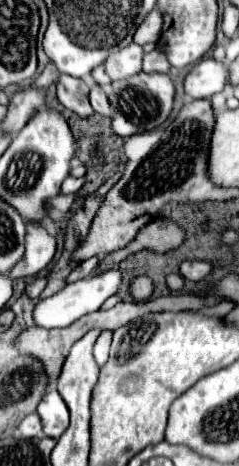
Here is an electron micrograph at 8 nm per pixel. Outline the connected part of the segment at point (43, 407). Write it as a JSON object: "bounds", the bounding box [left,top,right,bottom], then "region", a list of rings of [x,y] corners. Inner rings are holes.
{"bounds":[38,387,70,439],"region":[[[50,387],[46,397],[42,397],[42,401],[38,405],[38,415],[42,419],[44,435],[48,435],[52,439],[58,439],[70,424],[70,413],[66,403],[54,391],[54,387]]]}

